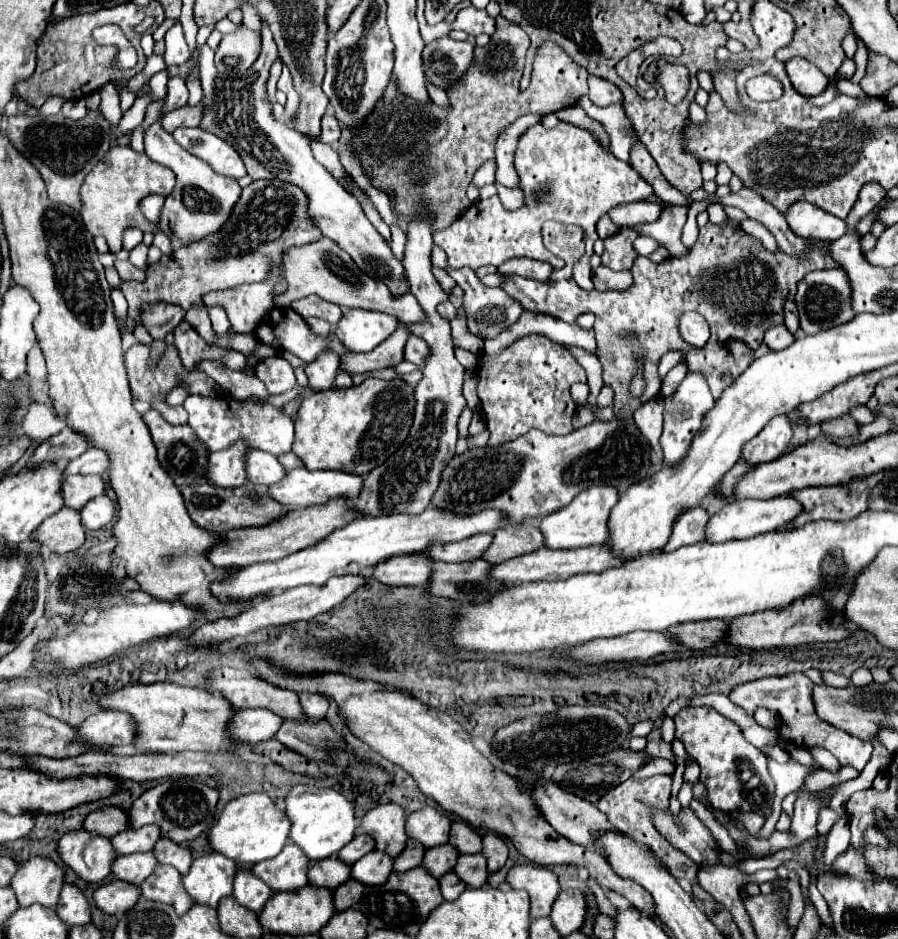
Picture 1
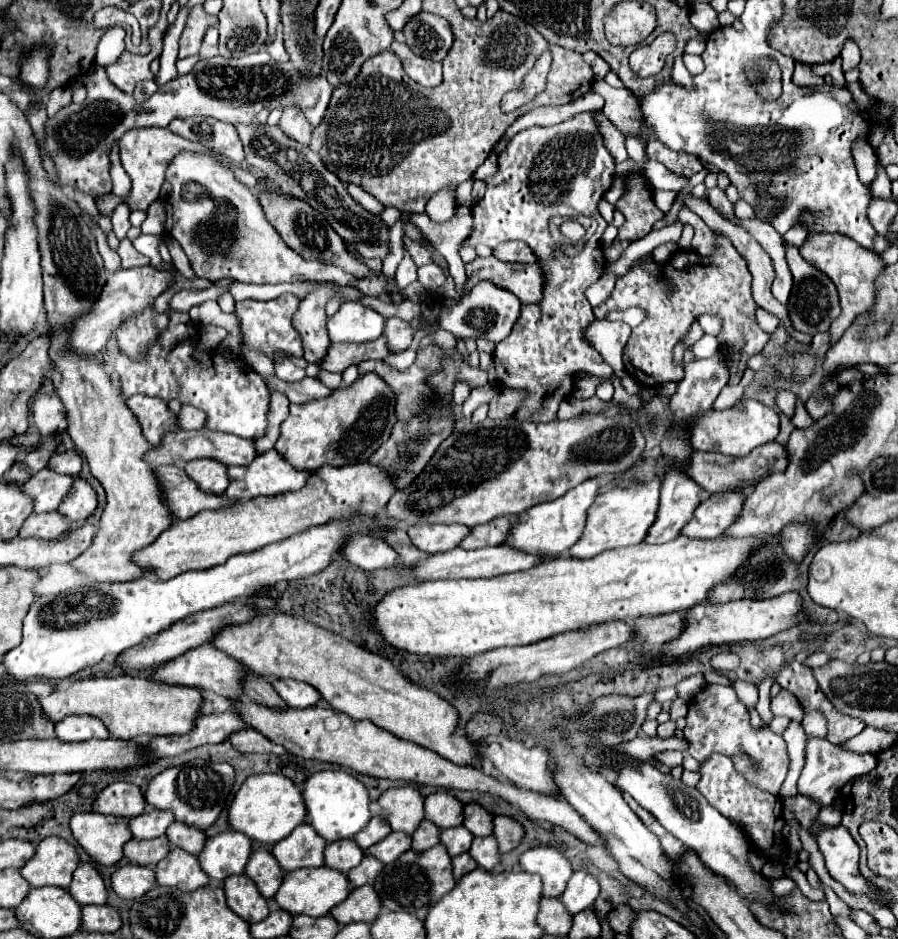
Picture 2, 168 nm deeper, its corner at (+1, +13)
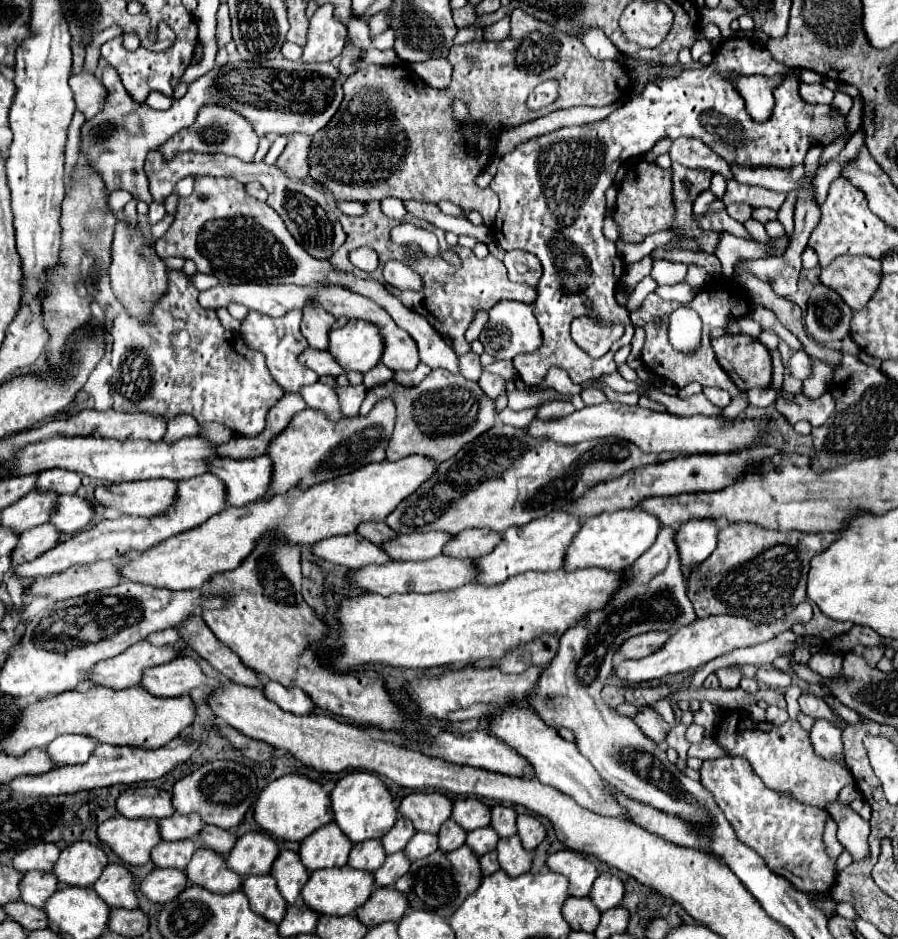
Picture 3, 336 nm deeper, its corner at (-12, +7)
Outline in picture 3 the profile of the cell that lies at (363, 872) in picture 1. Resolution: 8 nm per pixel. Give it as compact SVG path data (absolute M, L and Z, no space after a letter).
M417 832L405 846L405 856L409 862L415 862L415 860L421 860L429 854L433 854L437 850L437 836L433 834L427 834L427 832Z

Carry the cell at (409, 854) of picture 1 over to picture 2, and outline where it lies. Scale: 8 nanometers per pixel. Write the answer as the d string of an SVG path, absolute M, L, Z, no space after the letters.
M422 820L418 830L412 834L412 850L424 852L432 846L436 846L440 840L436 840L436 824L430 820Z

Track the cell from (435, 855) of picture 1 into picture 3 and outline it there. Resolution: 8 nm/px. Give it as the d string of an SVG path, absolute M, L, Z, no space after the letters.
M487 826L487 828L479 828L479 830L469 832L465 844L467 844L477 856L483 856L483 854L495 850L497 840L499 840L499 836L495 836L495 830L491 830L491 828Z

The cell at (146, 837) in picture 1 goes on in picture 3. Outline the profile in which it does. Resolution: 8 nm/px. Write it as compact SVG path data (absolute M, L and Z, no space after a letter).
M173 814L169 818L157 820L157 824L159 824L161 840L167 840L167 842L177 842L177 840L193 838L203 828L199 814L187 814L187 816Z

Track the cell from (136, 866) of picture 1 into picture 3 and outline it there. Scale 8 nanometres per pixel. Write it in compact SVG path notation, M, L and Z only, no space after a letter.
M179 840L179 842L159 842L151 850L151 862L157 868L179 868L185 870L187 862L193 856L193 842L191 840Z

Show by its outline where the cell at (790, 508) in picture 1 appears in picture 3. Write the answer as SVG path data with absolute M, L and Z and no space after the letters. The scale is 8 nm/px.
M693 518L681 524L675 538L679 546L681 566L683 562L701 564L705 558L709 558L717 546L717 536L719 536L719 522L713 518L703 518L703 520Z

